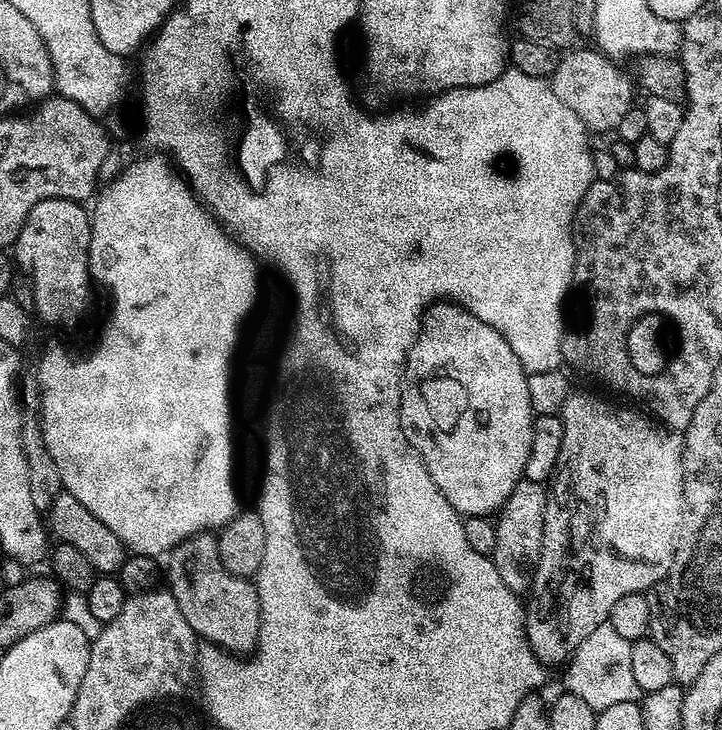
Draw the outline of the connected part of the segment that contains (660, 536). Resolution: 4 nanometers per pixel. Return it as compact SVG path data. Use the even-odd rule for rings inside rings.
M569 394L566 398L559 415L564 424L562 450L558 454L556 470L550 477L550 487L547 489L548 505L544 508L544 537L540 551L544 560L552 560L552 564L541 564L539 561L536 563L539 572L544 572L544 568L552 568L556 576L548 576L544 584L540 584L537 578L532 579L524 617L524 627L532 624L532 632L544 632L544 628L548 628L548 624L540 624L540 608L544 608L544 612L548 612L548 608L568 608L568 616L576 616L576 624L592 624L592 629L598 630L598 626L608 623L608 615L610 610L614 610L614 602L618 602L618 598L626 598L626 594L635 592L647 593L667 577L674 562L676 538L680 534L680 523L684 513L684 438L679 431L666 428L655 419L644 416L639 416L628 408L615 408L596 396ZM552 588L556 588L556 596L540 596L540 592L552 592Z

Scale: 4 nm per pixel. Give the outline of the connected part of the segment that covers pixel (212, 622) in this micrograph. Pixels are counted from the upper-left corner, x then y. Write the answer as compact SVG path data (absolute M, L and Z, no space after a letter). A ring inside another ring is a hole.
M212 534L191 536L167 553L168 584L172 597L182 610L182 618L201 641L215 644L233 654L239 648L255 649L261 634L260 599L251 579L230 574L222 566L217 537Z

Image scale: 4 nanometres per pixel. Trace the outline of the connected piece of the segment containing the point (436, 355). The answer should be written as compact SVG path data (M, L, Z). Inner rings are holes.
M433 303L425 312L420 332L408 351L402 377L400 429L426 466L430 478L434 478L440 493L461 517L488 516L508 501L514 486L524 479L534 419L528 389L529 373L498 330L486 326L459 304L444 303Z

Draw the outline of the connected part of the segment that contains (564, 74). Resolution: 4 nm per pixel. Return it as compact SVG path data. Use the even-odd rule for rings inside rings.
M574 50L561 57L550 77L555 97L574 110L590 132L615 133L618 122L634 107L632 100L633 81L612 60L594 50Z

